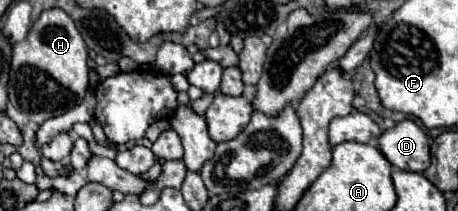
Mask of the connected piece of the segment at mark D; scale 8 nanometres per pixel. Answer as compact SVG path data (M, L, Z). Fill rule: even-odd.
M402 120L380 136L380 150L392 166L406 172L426 172L430 166L430 138L414 120Z

